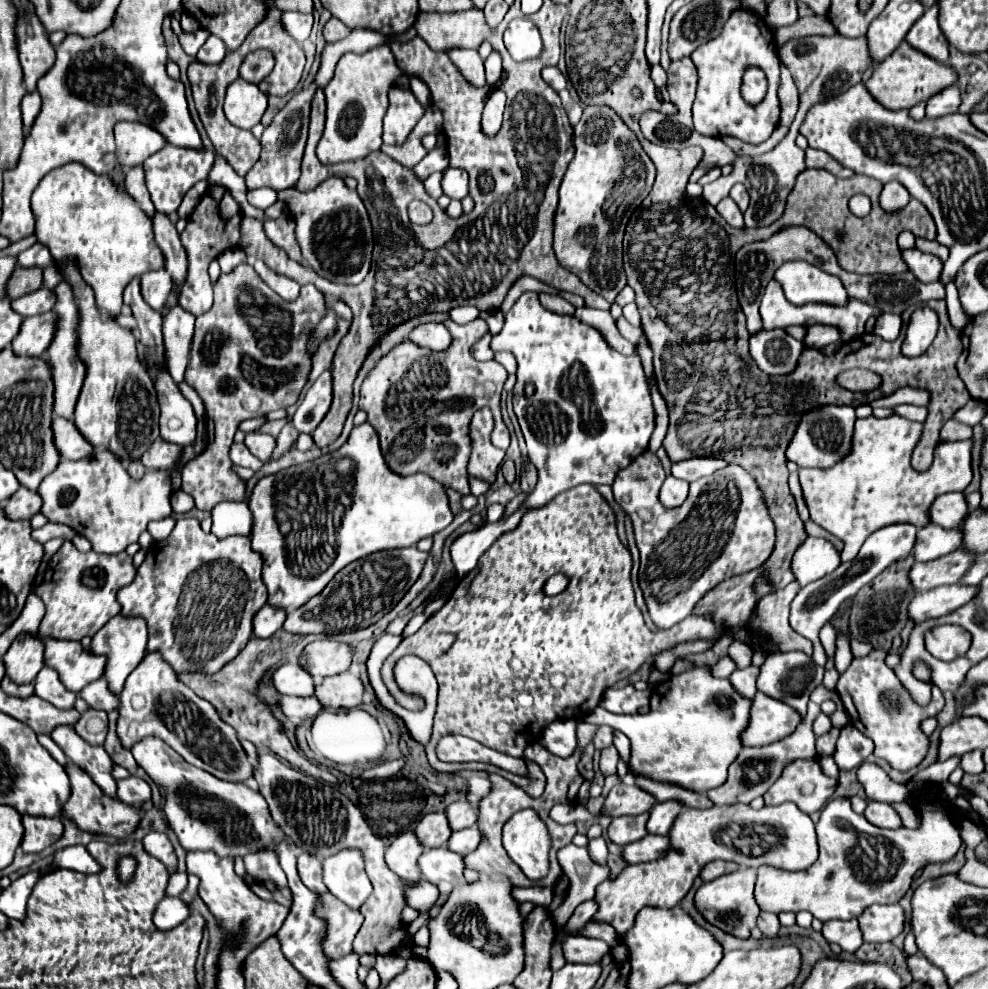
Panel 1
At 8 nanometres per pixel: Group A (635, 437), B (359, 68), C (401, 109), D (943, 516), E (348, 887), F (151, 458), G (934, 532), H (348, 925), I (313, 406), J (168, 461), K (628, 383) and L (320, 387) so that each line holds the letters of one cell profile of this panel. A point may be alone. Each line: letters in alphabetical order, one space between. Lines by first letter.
A K
B
C
D
E
F J
G
H
I L

